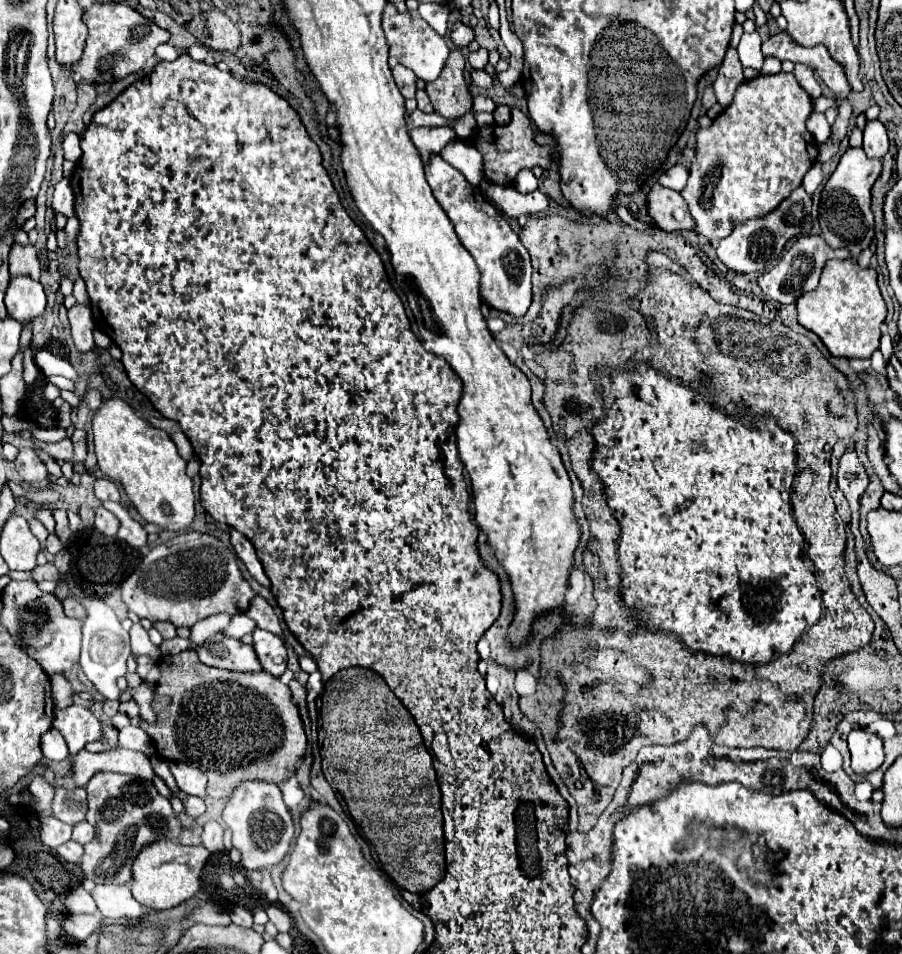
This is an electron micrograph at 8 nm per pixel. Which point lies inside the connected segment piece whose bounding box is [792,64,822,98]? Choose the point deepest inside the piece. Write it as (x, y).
(804, 75)

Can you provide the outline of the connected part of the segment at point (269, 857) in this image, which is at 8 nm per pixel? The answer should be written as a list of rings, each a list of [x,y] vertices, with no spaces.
[[[262,780],[240,782],[230,794],[222,818],[226,826],[232,830],[232,844],[242,854],[240,864],[246,870],[274,866],[286,856],[294,836],[294,824],[290,810],[286,808],[276,784]]]

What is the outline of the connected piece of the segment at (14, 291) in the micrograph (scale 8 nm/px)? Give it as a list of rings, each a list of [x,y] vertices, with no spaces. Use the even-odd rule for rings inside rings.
[[[12,278],[6,290],[8,314],[18,322],[32,322],[46,308],[42,284],[32,278]]]

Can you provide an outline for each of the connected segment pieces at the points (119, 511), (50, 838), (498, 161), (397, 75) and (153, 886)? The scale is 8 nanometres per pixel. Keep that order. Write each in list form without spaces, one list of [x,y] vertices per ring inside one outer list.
[[[102,502],[104,508],[108,508],[118,520],[120,520],[120,530],[118,530],[118,540],[125,542],[128,546],[139,549],[142,546],[146,546],[146,538],[148,538],[148,532],[144,530],[142,524],[138,524],[126,508],[122,508],[118,502]]]
[[[54,816],[48,818],[40,818],[40,840],[50,846],[50,848],[58,848],[60,844],[68,842],[72,836],[72,826],[56,820]]]
[[[516,108],[510,110],[510,124],[506,124],[506,126],[492,124],[492,126],[486,126],[486,128],[478,128],[472,136],[472,142],[484,156],[484,176],[486,176],[486,180],[496,182],[496,184],[504,184],[504,186],[512,186],[516,174],[522,168],[540,166],[540,168],[548,170],[554,162],[552,150],[540,146],[534,140],[534,130],[530,126],[530,118]]]
[[[398,64],[392,70],[392,74],[394,74],[394,80],[396,80],[396,86],[398,86],[400,94],[404,98],[414,98],[414,94],[416,94],[416,76],[414,76],[414,72],[410,68],[404,68],[404,66]]]
[[[160,840],[144,846],[132,866],[132,896],[154,910],[166,910],[182,904],[200,890],[200,874],[210,852],[204,846],[182,846],[172,840]]]

